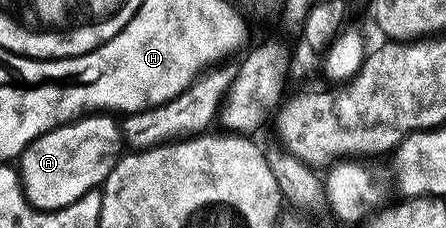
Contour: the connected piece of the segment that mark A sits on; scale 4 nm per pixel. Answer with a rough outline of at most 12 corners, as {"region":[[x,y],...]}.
{"region":[[112,116],[38,136],[18,159],[38,210],[103,187],[122,154]]}

